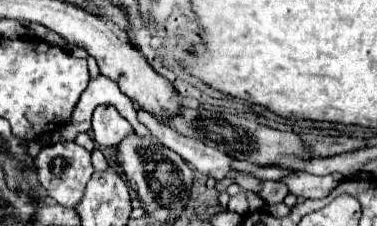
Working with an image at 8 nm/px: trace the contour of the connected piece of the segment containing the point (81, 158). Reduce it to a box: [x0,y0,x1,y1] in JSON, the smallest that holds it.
[35,141,93,208]

